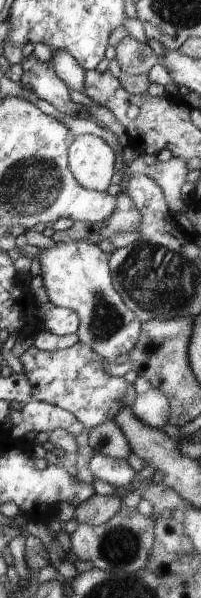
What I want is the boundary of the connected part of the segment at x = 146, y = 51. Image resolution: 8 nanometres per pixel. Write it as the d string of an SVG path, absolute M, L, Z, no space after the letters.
M125 36L115 45L116 56L121 71L133 76L147 74L154 65L159 63L156 53L146 42L140 42L133 36Z

